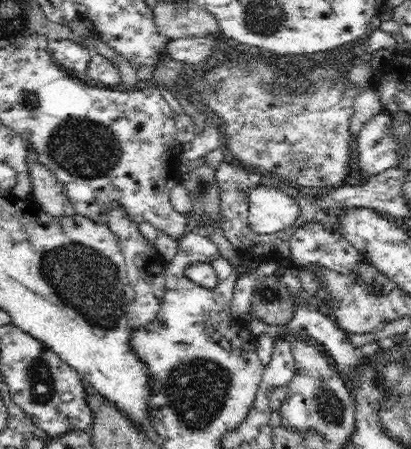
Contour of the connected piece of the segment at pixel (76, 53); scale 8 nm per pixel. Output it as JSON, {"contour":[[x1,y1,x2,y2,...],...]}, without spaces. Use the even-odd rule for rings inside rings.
{"contour":[[69,39,49,40,48,50,61,68,66,68,68,72,74,72,78,76,86,74,92,52,80,43]]}

